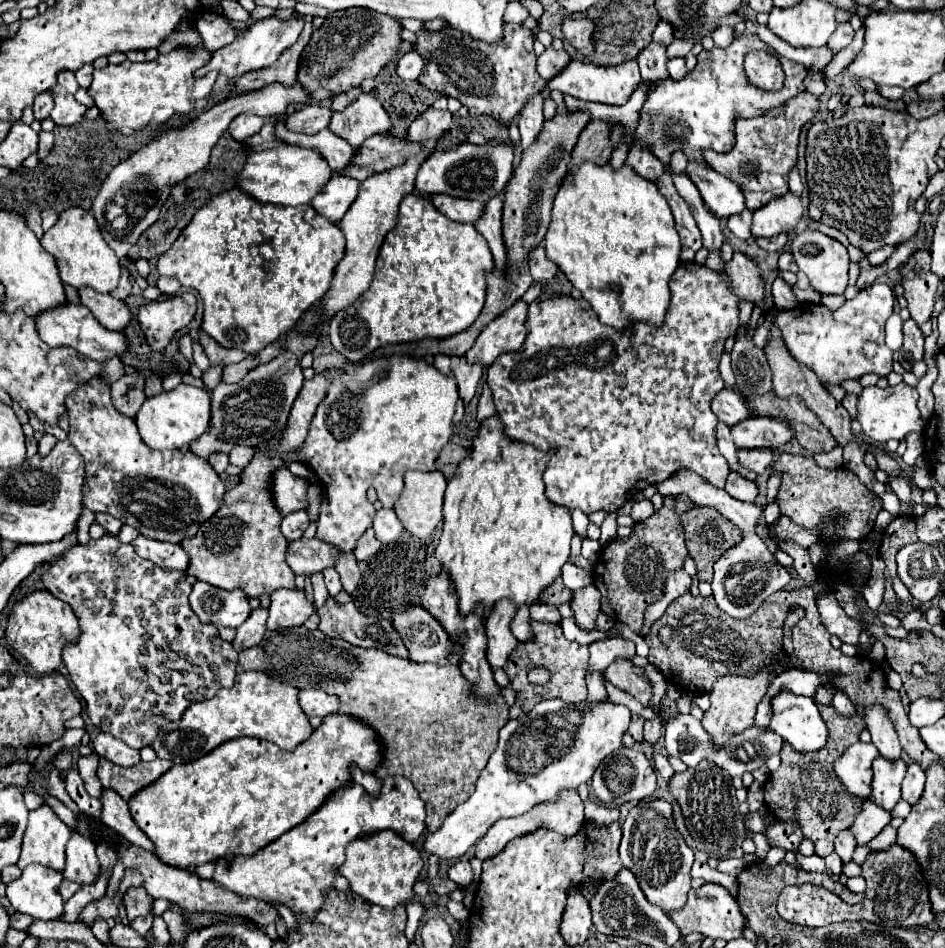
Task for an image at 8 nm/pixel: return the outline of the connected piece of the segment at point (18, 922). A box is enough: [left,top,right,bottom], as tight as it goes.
[10,912,32,930]

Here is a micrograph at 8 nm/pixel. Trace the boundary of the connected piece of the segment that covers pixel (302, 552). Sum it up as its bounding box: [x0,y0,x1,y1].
[286,538,340,574]

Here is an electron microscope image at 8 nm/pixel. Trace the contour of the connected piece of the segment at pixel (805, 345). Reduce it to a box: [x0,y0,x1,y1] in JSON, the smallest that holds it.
[776,282,892,384]

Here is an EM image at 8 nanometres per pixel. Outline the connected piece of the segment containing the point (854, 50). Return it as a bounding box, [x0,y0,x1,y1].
[822,24,864,78]

